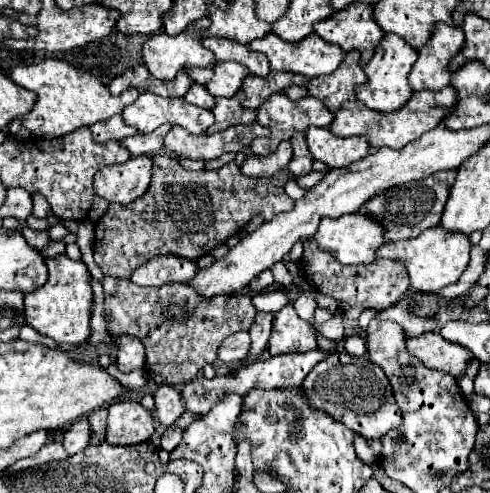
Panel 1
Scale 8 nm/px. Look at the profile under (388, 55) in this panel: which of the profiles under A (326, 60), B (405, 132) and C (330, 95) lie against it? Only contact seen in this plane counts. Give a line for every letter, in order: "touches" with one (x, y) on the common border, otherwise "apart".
A: apart
B: touches (385, 112)
C: touches (361, 84)

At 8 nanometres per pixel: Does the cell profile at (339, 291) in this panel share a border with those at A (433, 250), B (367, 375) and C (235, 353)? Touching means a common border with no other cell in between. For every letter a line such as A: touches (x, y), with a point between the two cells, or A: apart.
A: touches (403, 265)
B: apart
C: apart

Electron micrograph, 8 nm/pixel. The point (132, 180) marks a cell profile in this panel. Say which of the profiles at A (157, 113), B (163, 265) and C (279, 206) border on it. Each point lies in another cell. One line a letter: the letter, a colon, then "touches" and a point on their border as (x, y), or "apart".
A: apart
B: apart
C: touches (145, 190)

